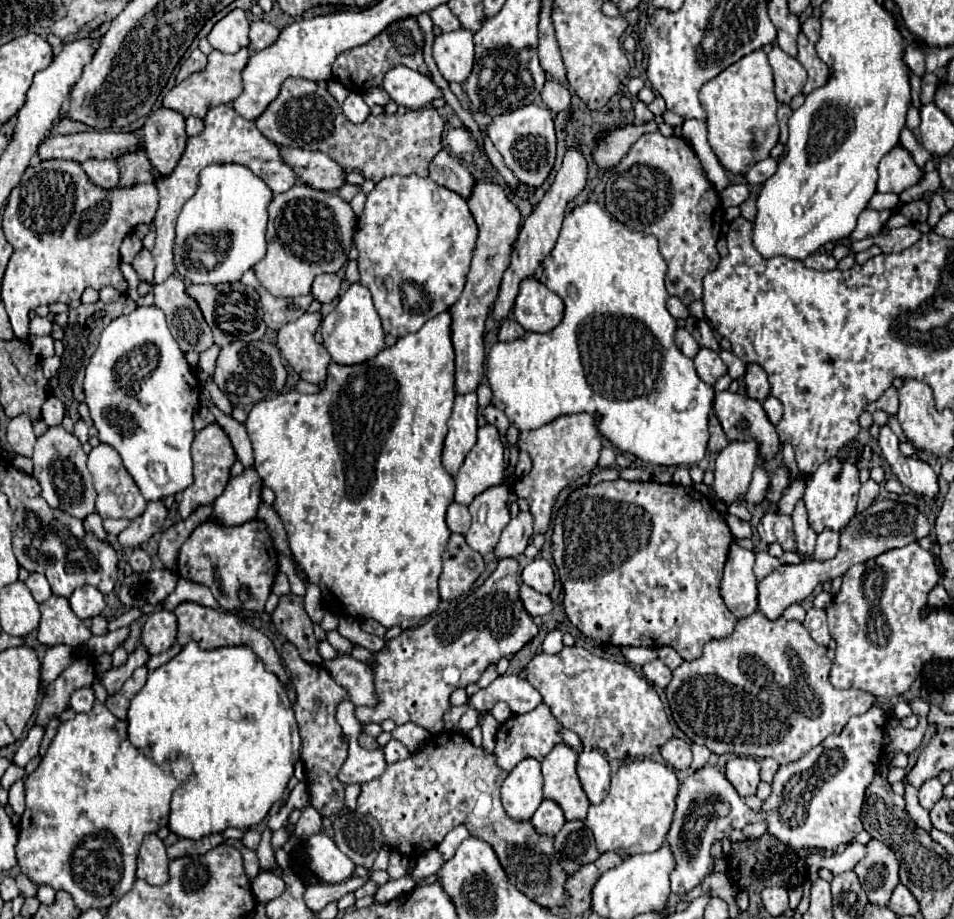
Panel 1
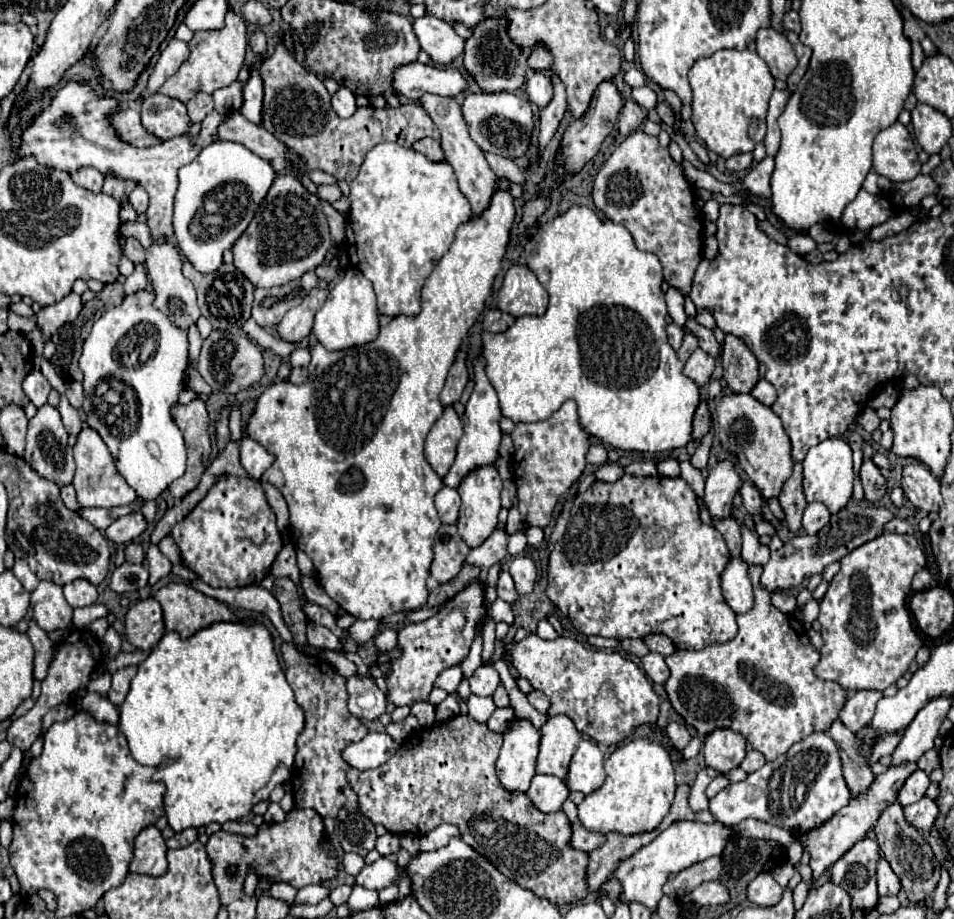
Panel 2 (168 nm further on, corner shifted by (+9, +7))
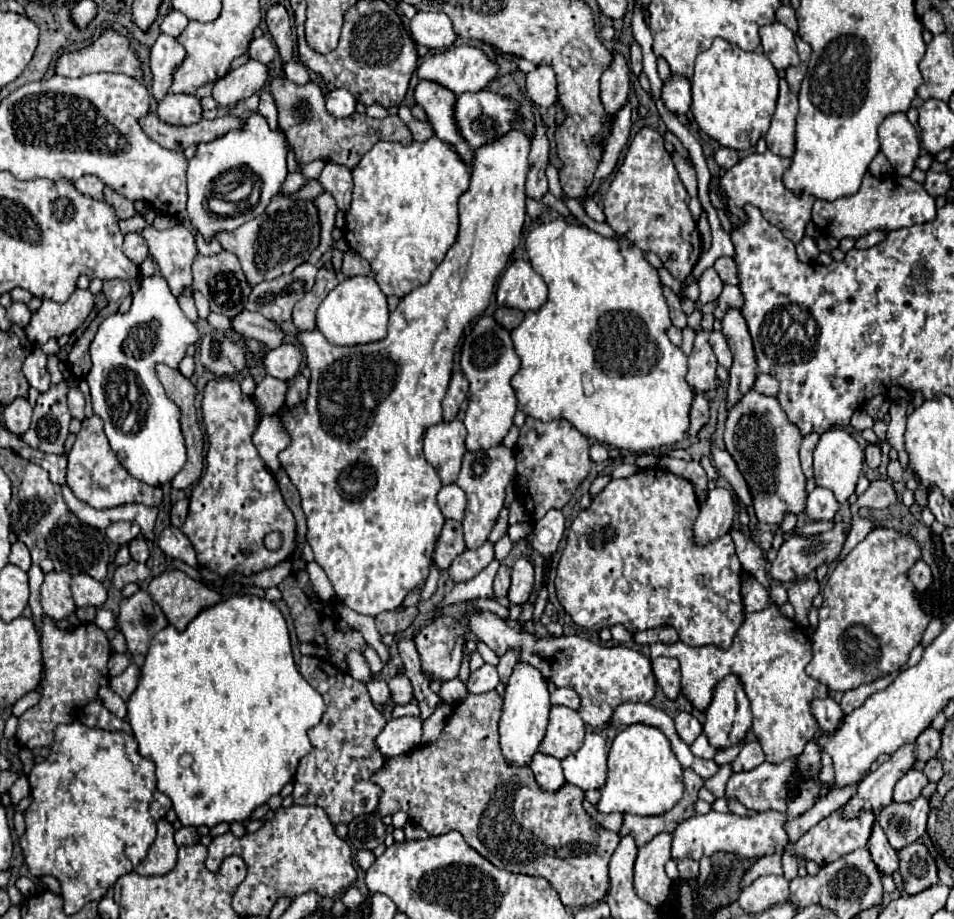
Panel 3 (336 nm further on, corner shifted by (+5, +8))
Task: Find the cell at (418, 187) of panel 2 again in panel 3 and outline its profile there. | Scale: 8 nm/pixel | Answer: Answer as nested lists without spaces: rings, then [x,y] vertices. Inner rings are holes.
[[[433,136],[433,140],[411,142],[409,146],[397,142],[377,142],[353,168],[353,180],[353,200],[345,214],[343,236],[349,248],[359,252],[371,264],[373,278],[377,280],[381,292],[385,296],[405,298],[417,286],[427,284],[445,252],[453,246],[459,228],[457,202],[469,188],[471,170],[445,142]]]

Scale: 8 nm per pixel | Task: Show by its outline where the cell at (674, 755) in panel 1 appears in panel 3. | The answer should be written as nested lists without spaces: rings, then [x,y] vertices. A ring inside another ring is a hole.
[[[681,712],[677,718],[675,718],[675,726],[677,726],[677,734],[681,736],[681,740],[685,744],[693,744],[695,738],[703,732],[699,720],[695,716],[691,716],[689,712]]]

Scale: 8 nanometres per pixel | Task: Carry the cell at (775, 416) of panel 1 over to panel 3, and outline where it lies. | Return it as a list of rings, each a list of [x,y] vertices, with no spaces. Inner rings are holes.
[[[759,374],[757,380],[755,380],[753,390],[759,392],[759,394],[765,394],[765,396],[777,396],[779,384],[777,384],[777,380],[771,374]]]

